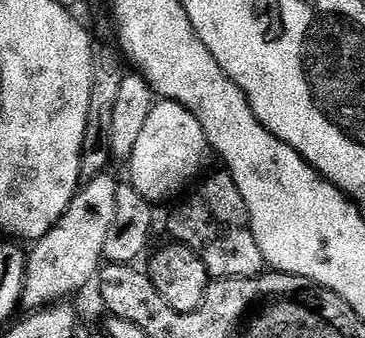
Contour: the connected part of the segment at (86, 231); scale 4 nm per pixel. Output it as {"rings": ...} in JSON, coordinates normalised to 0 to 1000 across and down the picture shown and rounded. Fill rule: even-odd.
{"rings":[[[282,515],[233,536],[197,586],[186,621],[79,737],[71,787],[71,843],[60,861],[58,908],[71,917],[123,917],[142,899],[178,891],[236,837],[266,820],[285,772],[285,713],[296,707],[296,669],[318,633],[318,562],[326,536]]]}

